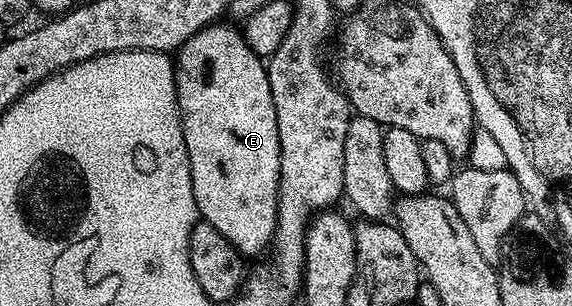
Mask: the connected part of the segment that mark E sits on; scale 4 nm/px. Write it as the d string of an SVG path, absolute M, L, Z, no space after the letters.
M214 23L200 29L187 43L183 43L181 48L175 53L175 76L177 78L177 105L181 108L181 126L183 127L183 139L187 147L189 156L189 166L191 167L191 183L193 184L193 194L200 220L211 223L223 239L227 239L236 247L242 258L250 259L256 253L264 254L268 250L275 231L275 219L277 218L277 196L279 195L279 127L275 119L275 99L271 99L271 83L269 82L269 71L266 62L247 47L244 32L240 28L232 29L225 23Z

